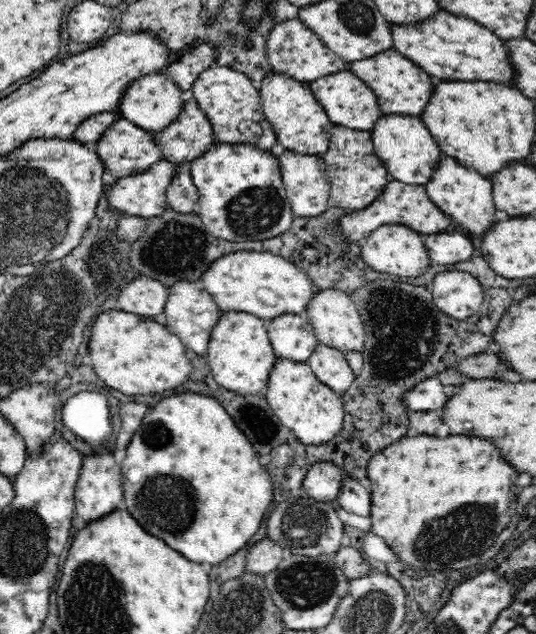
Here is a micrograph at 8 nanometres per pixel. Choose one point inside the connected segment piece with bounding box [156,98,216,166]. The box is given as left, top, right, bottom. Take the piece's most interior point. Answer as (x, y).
(189, 136)

